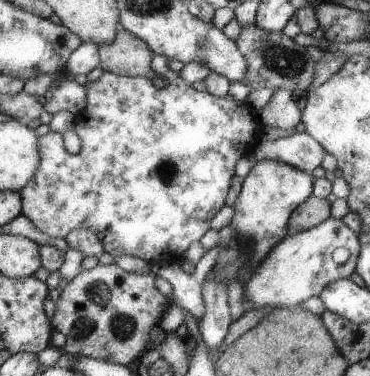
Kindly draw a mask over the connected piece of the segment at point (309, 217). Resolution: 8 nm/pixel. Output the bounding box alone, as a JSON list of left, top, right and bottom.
[288,195,332,235]

